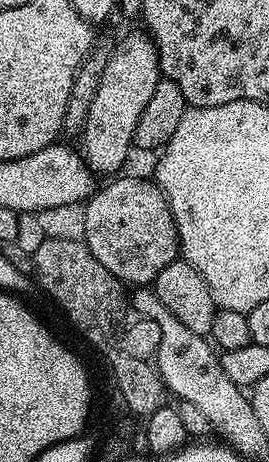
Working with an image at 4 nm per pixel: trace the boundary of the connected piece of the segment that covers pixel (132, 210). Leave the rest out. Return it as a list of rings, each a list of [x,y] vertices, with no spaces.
[[[122,174],[111,179],[114,181],[107,188],[99,187],[85,201],[84,243],[88,246],[88,250],[92,250],[96,262],[100,262],[100,266],[104,266],[104,270],[111,272],[123,285],[146,286],[156,278],[156,274],[160,274],[160,270],[164,270],[164,266],[179,259],[178,231],[166,196],[157,183],[150,178],[141,180],[138,176],[126,175]]]

